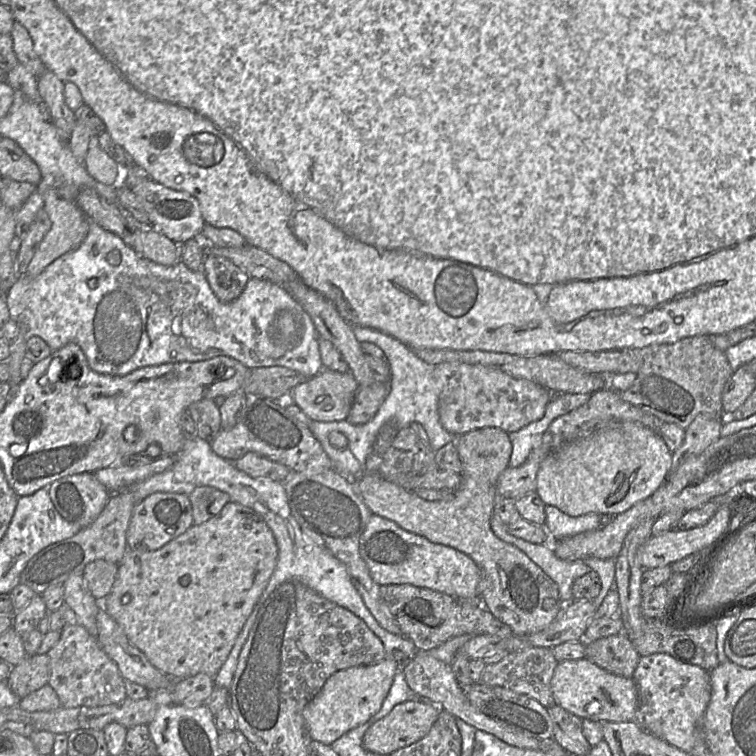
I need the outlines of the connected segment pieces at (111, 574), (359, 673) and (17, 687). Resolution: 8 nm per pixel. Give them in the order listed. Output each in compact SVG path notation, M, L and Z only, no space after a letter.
M95 560L83 570L82 577L88 590L98 601L103 601L110 593L115 581L118 564L106 560Z
M384 659L376 664L354 666L333 673L303 710L311 740L331 745L349 730L367 722L381 708L399 670L394 659Z
M47 654L31 655L13 666L6 679L11 691L19 698L25 698L32 692L48 684L50 677Z

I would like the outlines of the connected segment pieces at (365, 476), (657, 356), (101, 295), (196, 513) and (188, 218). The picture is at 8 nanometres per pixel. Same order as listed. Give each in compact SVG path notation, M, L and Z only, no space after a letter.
M482 428L456 437L454 441L462 464L461 482L452 492L452 498L442 501L426 501L414 492L382 479L376 473L362 473L353 480L354 488L373 515L386 518L402 529L420 535L429 541L452 547L471 558L479 568L478 596L482 605L498 620L508 625L515 635L537 633L550 625L560 614L563 602L557 584L524 552L512 544L500 540L492 531L490 521L497 494L497 481L509 467L512 444L509 434L499 428Z
M692 336L674 343L650 345L641 348L641 355L643 364L636 373L634 383L627 390L619 392L625 401L652 414L662 423L675 424L682 429L686 429L700 414L722 419L722 392L733 370L725 352L714 346L710 336Z
M92 220L85 239L76 249L56 259L36 277L18 277L4 297L10 318L30 337L39 336L52 351L70 342L78 344L90 368L98 373L123 376L146 366L197 362L216 356L232 357L249 369L285 367L307 379L323 370L314 323L281 286L250 277L235 300L223 303L211 290L203 271L193 271L182 261L173 266L151 261Z
M209 486L197 487L188 497L192 506L194 525L200 525L218 515L231 501L227 493Z
M149 177L143 178L132 188L132 191L146 211L151 227L163 233L167 238L181 245L191 238L201 237L205 222L199 202L194 196L185 191L168 188Z

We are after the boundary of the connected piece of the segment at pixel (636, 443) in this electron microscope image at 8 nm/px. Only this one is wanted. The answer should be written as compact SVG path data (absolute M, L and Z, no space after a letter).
M614 421L565 443L549 454L539 467L535 492L545 505L555 506L571 517L618 515L651 496L665 482L671 466L672 452L655 430L638 422Z

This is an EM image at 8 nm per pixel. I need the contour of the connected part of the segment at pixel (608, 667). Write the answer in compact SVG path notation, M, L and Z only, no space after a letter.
M625 633L586 644L586 658L606 671L626 678L633 678L640 657Z

